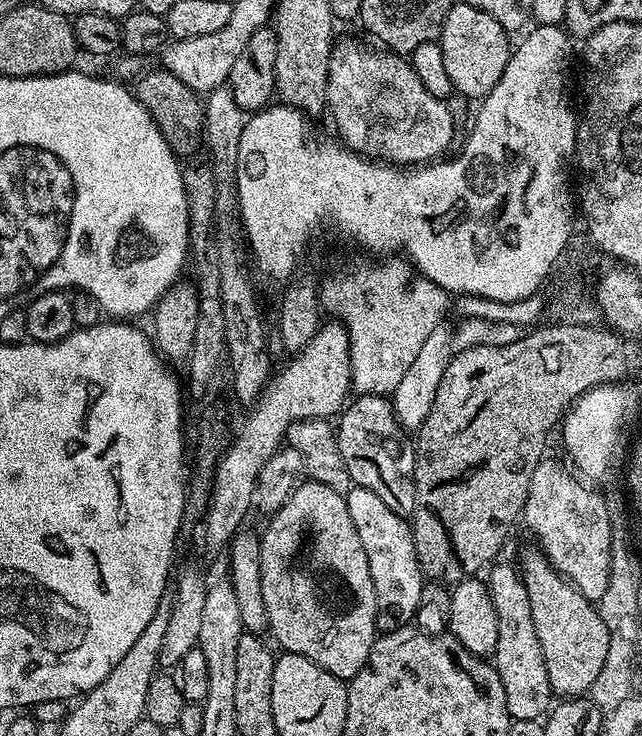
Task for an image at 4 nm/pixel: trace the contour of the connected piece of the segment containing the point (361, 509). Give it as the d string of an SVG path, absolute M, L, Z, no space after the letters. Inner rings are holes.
M353 486L348 489L346 499L354 530L358 530L362 550L366 550L366 562L374 582L377 633L409 627L416 619L418 598L426 583L424 571L418 562L412 525L405 517L394 514L394 510L390 510L390 506L386 506L386 502L374 494L374 490Z

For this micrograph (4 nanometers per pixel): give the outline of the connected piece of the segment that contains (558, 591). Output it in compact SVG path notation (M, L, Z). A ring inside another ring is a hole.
M533 546L533 548L524 548L521 550L518 571L522 582L526 586L526 594L530 594L530 614L534 614L534 630L538 634L538 646L542 646L542 658L546 658L546 674L550 674L550 686L553 693L560 698L583 697L591 689L592 683L598 678L598 670L602 670L602 662L606 662L606 650L610 650L610 634L606 630L606 622L602 622L599 607L593 601L587 600L569 580L564 579L539 547Z

